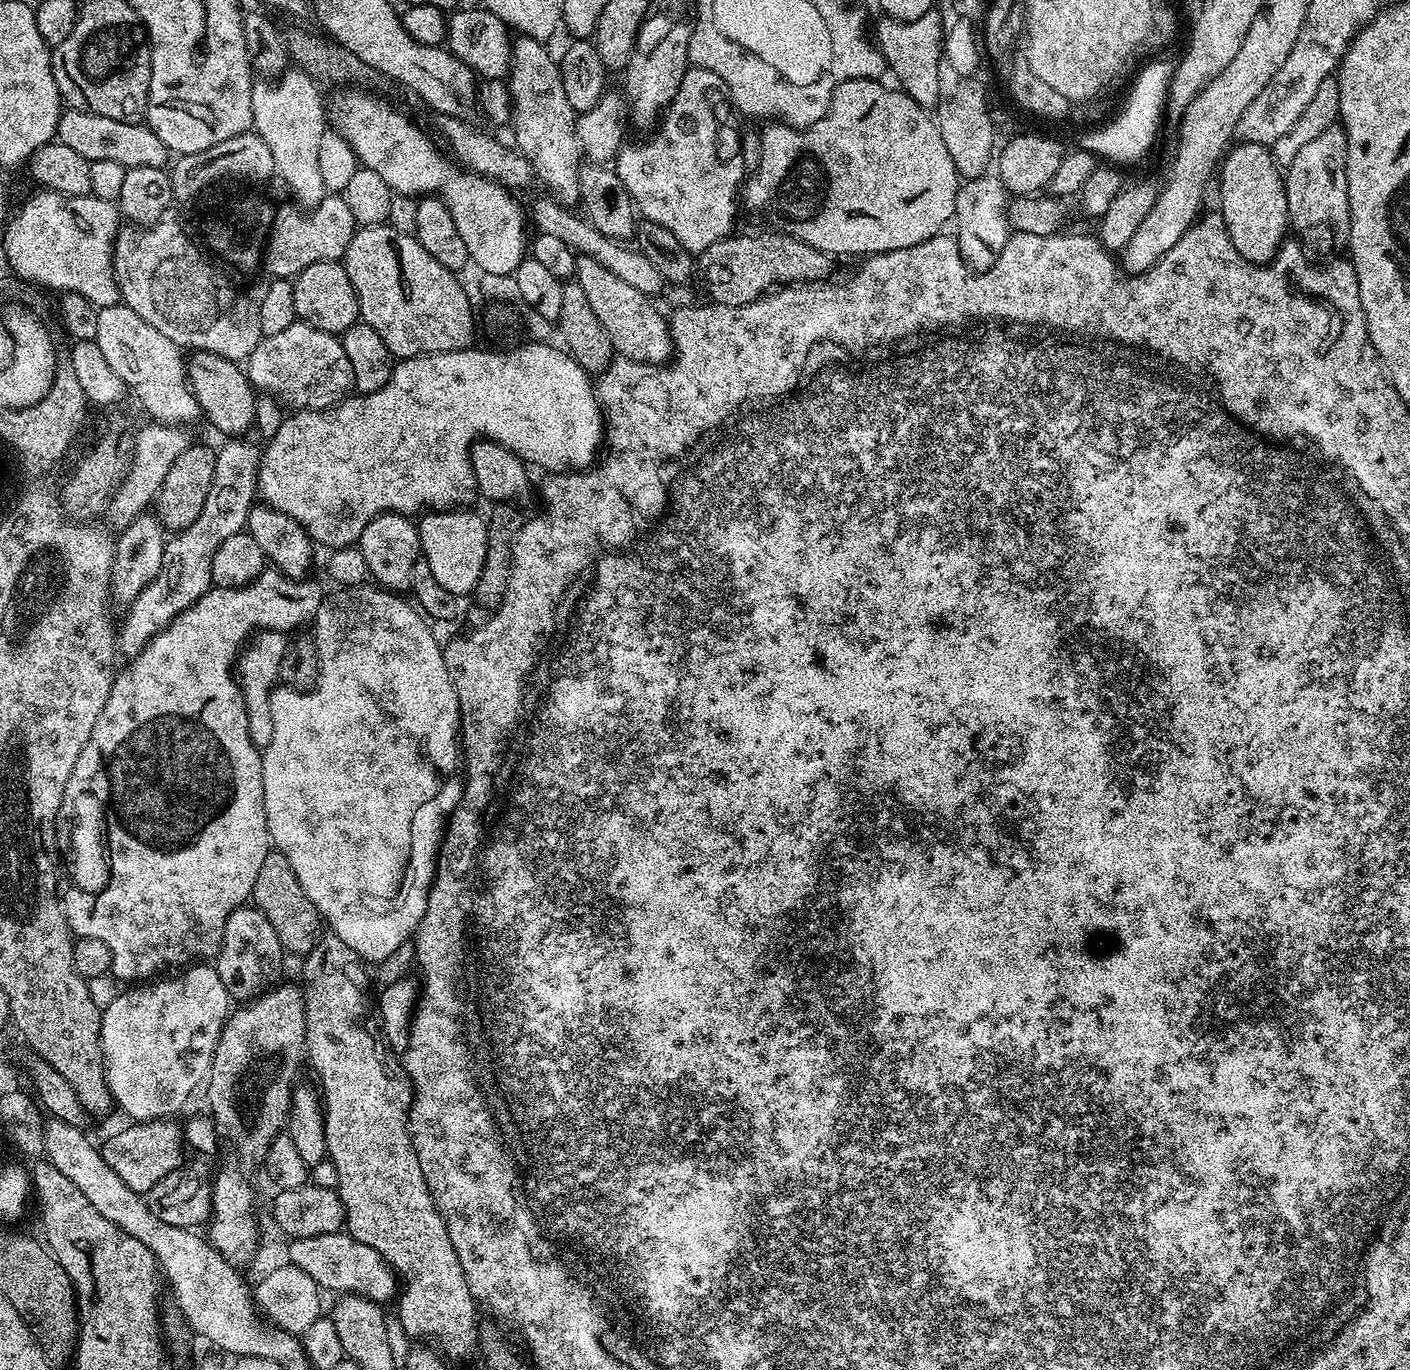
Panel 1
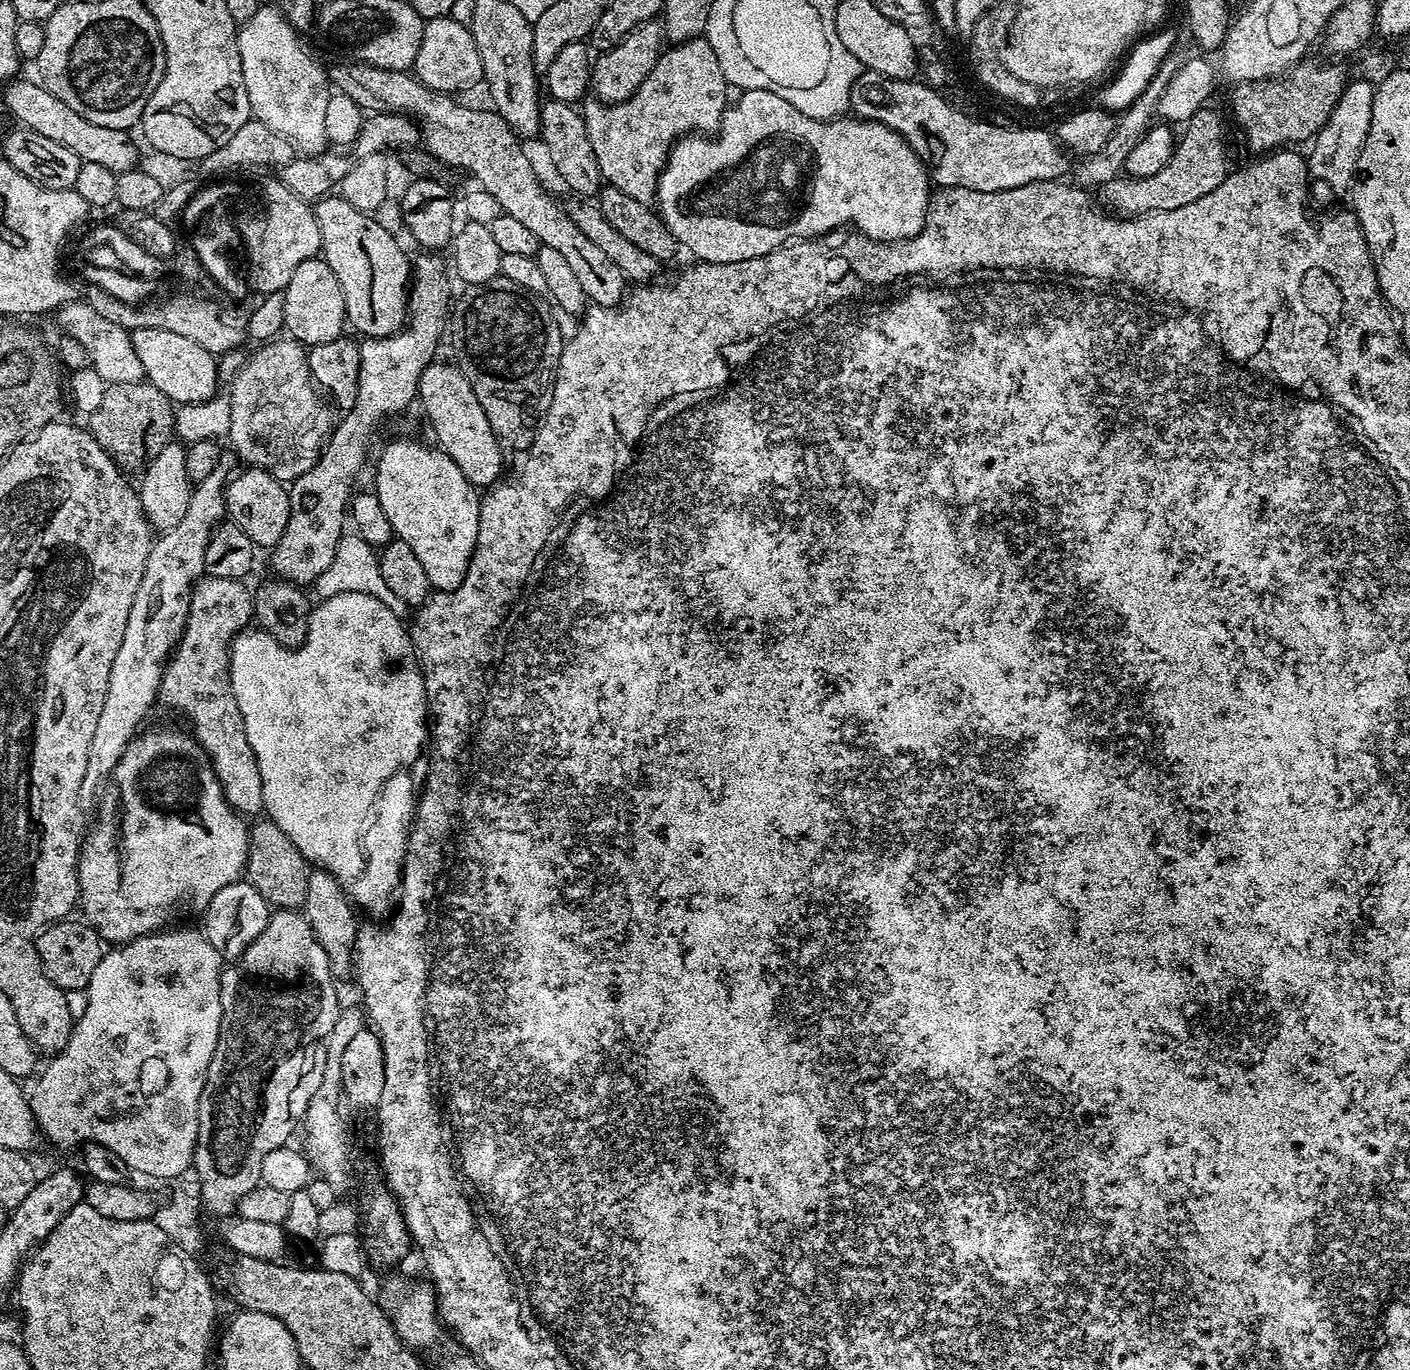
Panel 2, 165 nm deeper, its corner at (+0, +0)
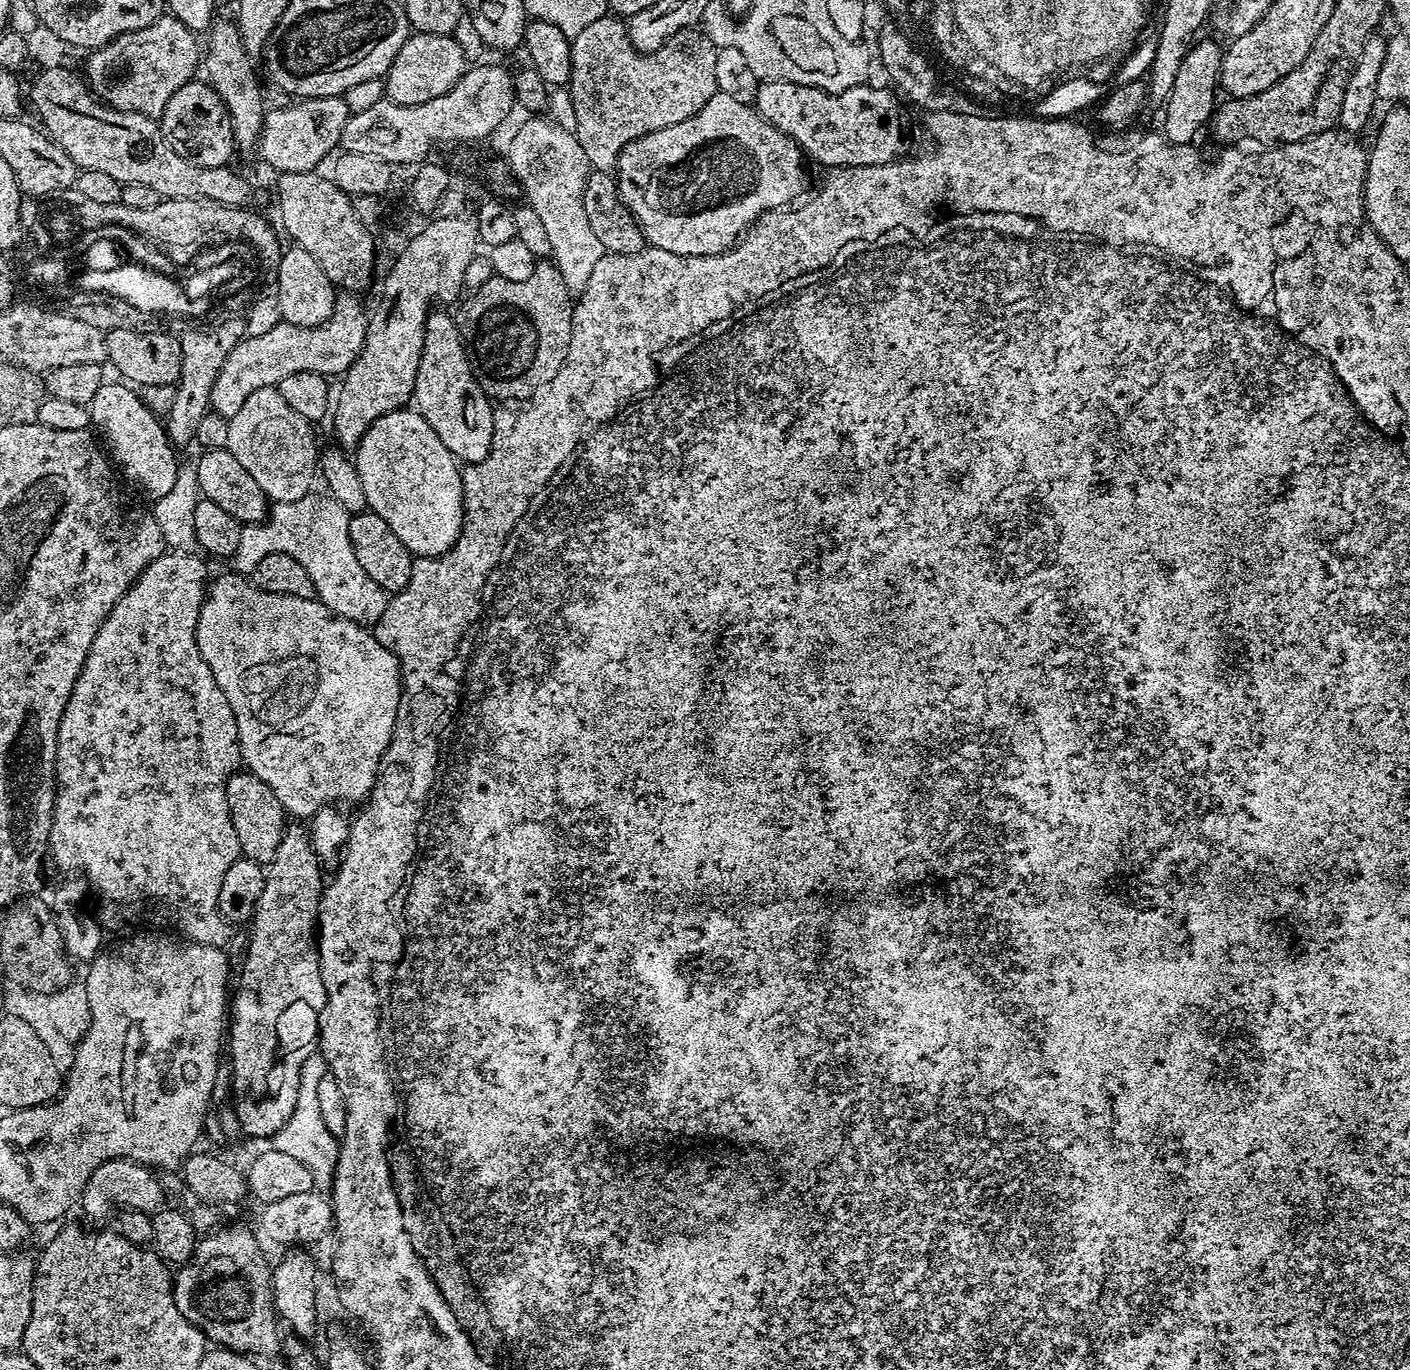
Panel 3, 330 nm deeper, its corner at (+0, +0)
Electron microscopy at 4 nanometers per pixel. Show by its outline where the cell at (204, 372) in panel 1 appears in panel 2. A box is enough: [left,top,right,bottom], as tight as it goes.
[131,328,217,405]

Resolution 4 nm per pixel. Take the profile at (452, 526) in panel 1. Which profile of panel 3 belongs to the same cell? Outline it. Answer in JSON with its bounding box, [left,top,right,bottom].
[354,410,464,557]

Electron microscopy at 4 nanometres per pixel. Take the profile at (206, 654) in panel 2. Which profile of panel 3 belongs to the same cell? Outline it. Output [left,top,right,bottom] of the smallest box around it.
[48,550,241,948]

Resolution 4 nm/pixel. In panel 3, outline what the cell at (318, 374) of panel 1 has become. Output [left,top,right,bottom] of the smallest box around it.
[228,387,318,506]

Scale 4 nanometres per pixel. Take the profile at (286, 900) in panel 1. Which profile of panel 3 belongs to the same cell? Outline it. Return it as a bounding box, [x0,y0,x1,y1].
[227,770,286,866]

